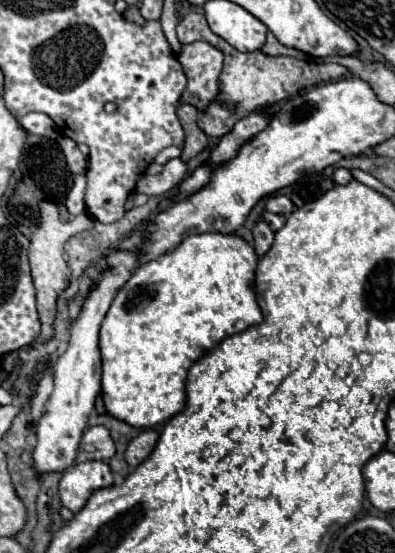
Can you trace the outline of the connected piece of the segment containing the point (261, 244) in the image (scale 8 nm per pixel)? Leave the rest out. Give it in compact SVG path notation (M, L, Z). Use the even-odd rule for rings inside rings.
M260 220L256 226L254 226L254 250L256 250L256 254L262 258L266 252L268 252L268 248L272 246L272 240L274 240L274 232L270 230L270 226L264 222L264 220Z

